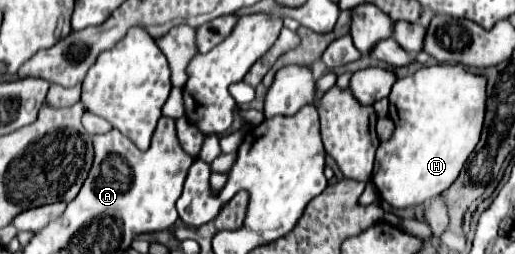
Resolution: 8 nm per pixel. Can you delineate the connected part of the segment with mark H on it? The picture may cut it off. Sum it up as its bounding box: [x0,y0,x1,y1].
[371,64,487,208]

